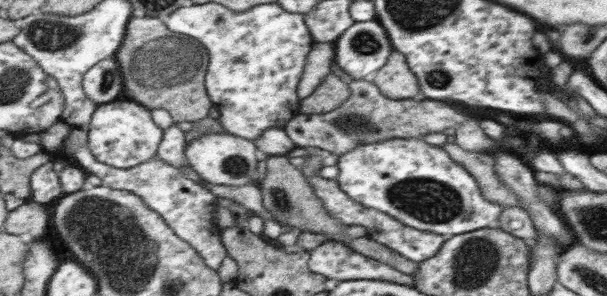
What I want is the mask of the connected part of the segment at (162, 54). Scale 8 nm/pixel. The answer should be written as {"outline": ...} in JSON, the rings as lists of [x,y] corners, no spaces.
{"outline":[[[132,17],[126,38],[114,57],[125,88],[117,100],[132,99],[148,108],[164,108],[175,123],[206,122],[210,119],[208,112],[213,103],[204,88],[204,68],[200,68],[200,64],[192,64],[188,48],[179,43],[179,39],[165,26],[164,19]]]}

